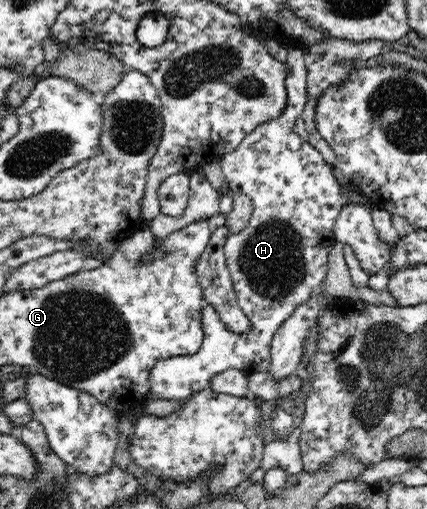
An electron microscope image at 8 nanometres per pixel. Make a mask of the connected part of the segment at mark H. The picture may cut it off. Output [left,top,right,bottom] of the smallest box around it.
[149,48,348,401]

